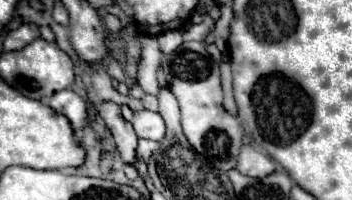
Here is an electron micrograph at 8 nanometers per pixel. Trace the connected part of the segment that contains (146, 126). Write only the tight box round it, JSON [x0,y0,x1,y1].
[131,110,165,142]

